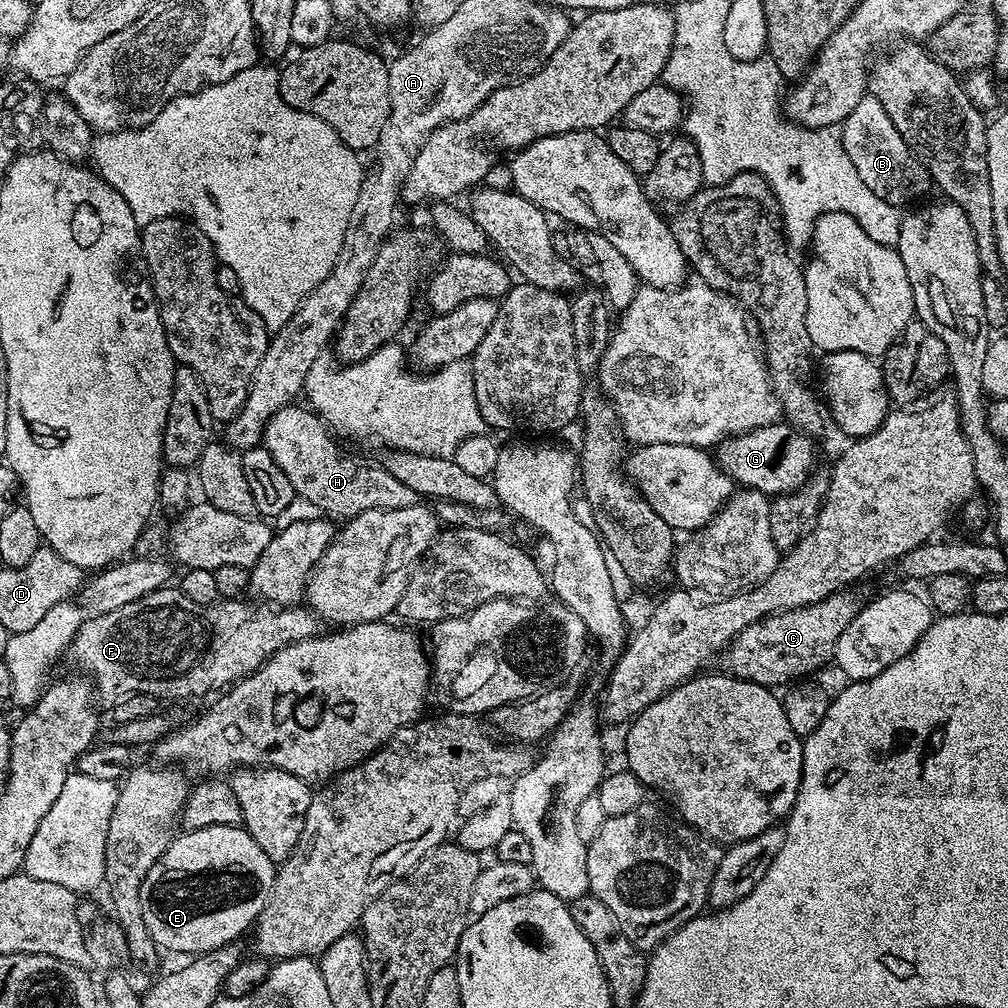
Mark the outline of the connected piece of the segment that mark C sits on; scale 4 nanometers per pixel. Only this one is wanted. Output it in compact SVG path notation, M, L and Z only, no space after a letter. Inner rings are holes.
M841 590L822 602L802 606L785 612L775 612L765 620L754 622L742 630L723 653L722 660L728 663L727 671L739 680L752 680L763 688L779 689L779 684L791 685L791 680L800 680L823 664L833 663L838 638L850 626L852 619L862 607L852 590Z

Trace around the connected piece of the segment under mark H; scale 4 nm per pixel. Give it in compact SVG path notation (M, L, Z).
M289 406L278 410L269 418L268 424L264 428L262 439L263 447L268 449L268 453L282 466L282 474L290 478L290 486L294 486L296 495L306 498L306 502L314 502L321 513L328 518L351 518L362 514L366 510L398 510L402 506L414 506L421 503L422 497L410 487L390 474L383 463L371 464L368 460L359 460L356 456L340 456L340 448L332 441L333 433L327 424L320 419L317 413L307 407L296 408Z

